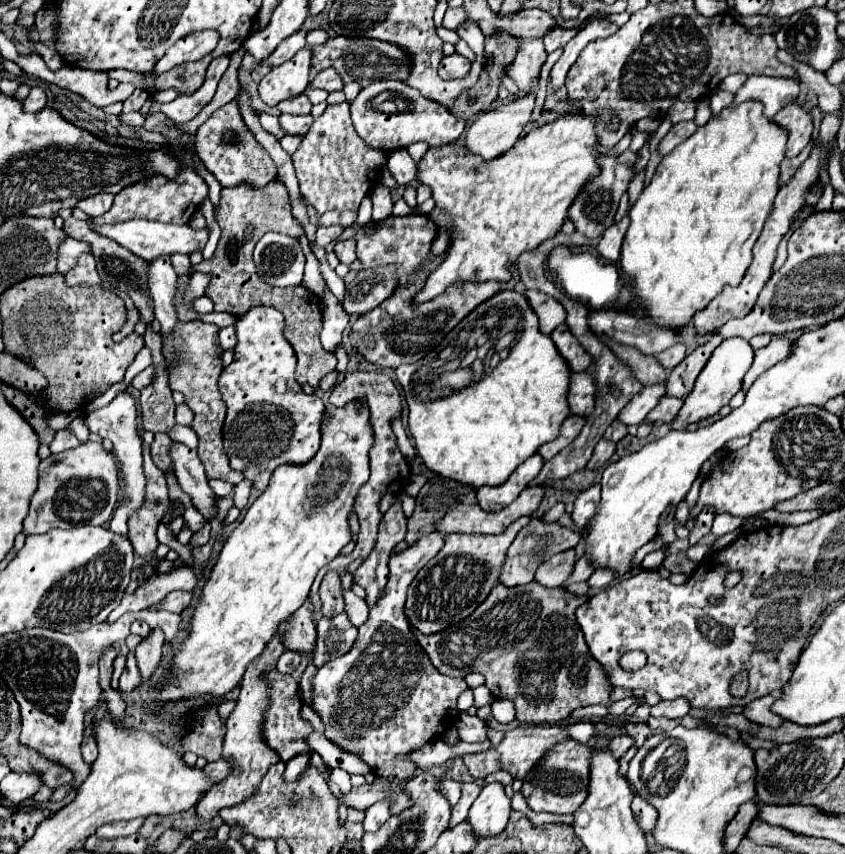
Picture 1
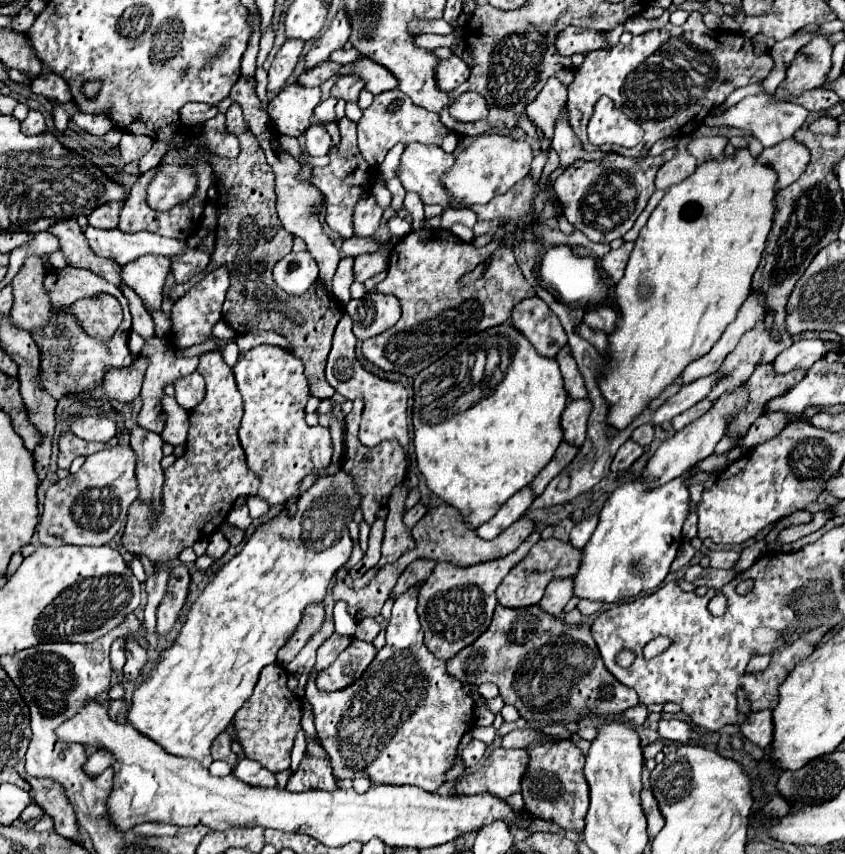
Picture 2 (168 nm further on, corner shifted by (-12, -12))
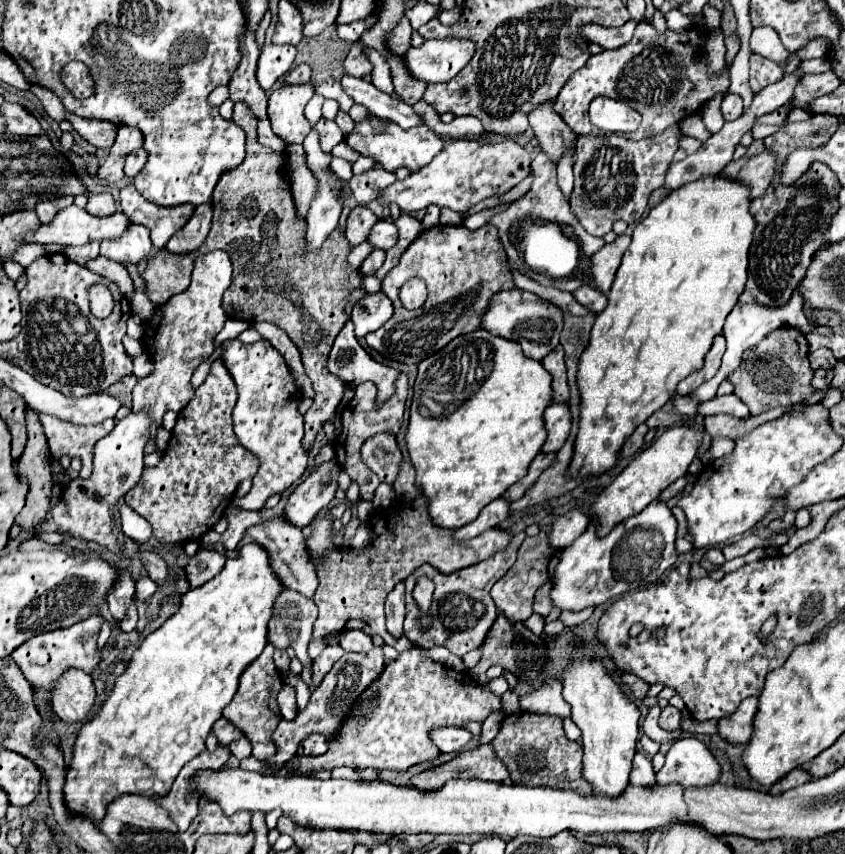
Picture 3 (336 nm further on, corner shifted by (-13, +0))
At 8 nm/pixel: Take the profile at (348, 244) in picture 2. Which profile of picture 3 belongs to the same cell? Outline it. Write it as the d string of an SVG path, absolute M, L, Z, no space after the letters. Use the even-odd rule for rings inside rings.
M378 220L368 236L368 242L372 242L380 250L388 250L396 244L396 226L388 220Z

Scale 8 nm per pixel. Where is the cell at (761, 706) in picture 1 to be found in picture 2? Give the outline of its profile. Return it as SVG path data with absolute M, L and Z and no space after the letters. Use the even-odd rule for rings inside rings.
M771 710L755 712L741 724L741 732L757 746L765 748L773 740L773 714Z

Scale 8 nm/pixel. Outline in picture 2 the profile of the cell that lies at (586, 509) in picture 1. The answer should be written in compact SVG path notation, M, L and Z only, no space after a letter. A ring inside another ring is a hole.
M591 514L591 516L583 518L581 522L577 522L575 528L571 530L571 540L569 540L569 542L571 542L575 548L583 548L583 546L589 542L593 530L597 528L597 522L599 522L599 516L597 516L597 514Z

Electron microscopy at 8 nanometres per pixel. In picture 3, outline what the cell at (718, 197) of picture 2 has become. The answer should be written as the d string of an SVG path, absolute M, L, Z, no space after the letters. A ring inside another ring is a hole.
M702 178L696 182L686 184L680 190L670 192L656 208L650 210L650 214L634 228L632 234L632 242L628 246L628 250L624 252L622 264L618 268L616 280L608 292L608 306L604 308L604 312L600 312L596 316L594 328L590 332L590 340L586 346L586 352L580 356L578 362L578 390L580 390L580 420L578 420L578 434L574 438L574 454L572 454L572 464L568 468L568 476L570 478L592 478L592 476L600 476L608 470L612 470L618 460L620 460L620 448L624 446L624 440L628 440L628 436L636 430L636 426L640 426L642 422L646 422L656 410L660 410L676 392L676 386L680 380L684 380L686 376L690 376L692 372L698 372L704 364L704 356L710 350L714 338L722 332L724 320L726 316L732 312L732 308L738 302L738 296L744 290L746 284L746 268L748 268L748 248L752 242L752 234L754 234L754 218L748 212L750 208L750 198L748 198L748 188L740 182L734 180L726 180L726 178Z

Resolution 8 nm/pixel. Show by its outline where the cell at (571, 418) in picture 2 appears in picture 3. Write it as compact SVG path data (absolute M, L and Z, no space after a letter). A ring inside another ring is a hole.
M550 404L544 410L544 428L548 438L542 446L542 452L556 452L568 438L570 432L570 410L566 404Z

